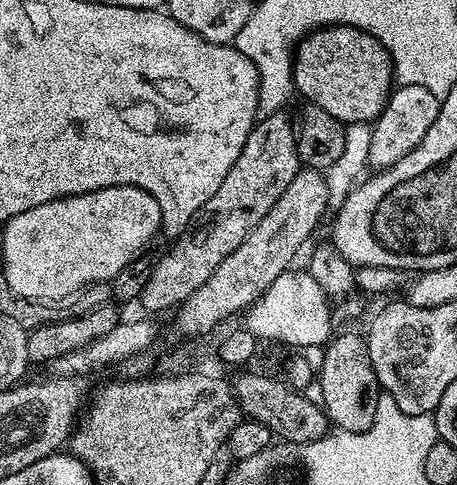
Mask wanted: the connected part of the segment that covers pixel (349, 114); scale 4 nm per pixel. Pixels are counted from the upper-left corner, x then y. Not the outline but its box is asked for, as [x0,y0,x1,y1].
[293,24,393,126]

